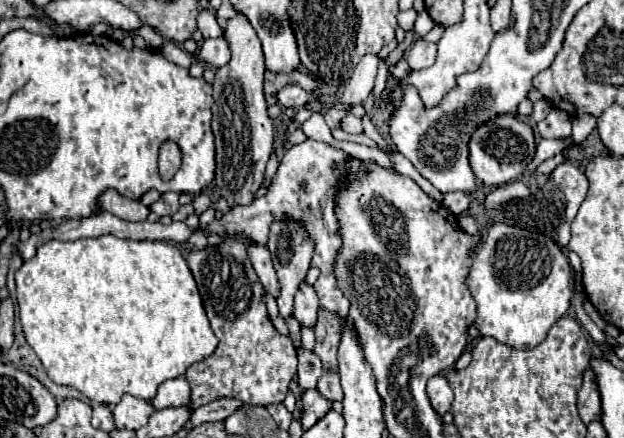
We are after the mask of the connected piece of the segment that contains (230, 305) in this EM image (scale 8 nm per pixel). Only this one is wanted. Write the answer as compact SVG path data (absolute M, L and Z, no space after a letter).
M228 237L220 247L206 247L188 255L188 267L196 279L212 331L218 337L216 351L190 365L186 379L192 387L190 407L196 409L214 399L236 397L248 405L282 403L288 393L288 383L296 375L296 348L292 339L280 335L264 303L264 287L254 273L244 243Z

